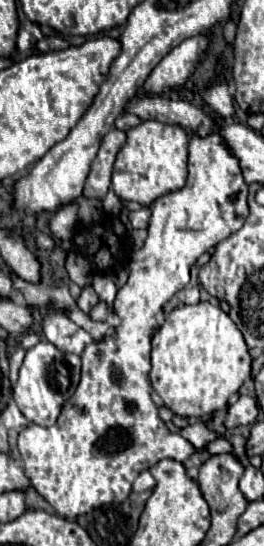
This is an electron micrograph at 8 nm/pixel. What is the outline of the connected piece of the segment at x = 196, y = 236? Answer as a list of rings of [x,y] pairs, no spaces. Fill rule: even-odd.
[[[214,130],[214,132],[212,132],[210,136],[206,136],[206,138],[190,136],[188,182],[186,182],[186,186],[184,186],[182,190],[172,192],[172,194],[166,194],[166,196],[158,198],[158,200],[150,206],[152,218],[150,218],[150,226],[148,226],[148,238],[146,238],[144,246],[142,246],[138,252],[132,254],[132,258],[130,258],[130,276],[128,276],[128,282],[118,290],[118,294],[116,294],[116,298],[114,298],[112,312],[120,316],[120,326],[114,328],[114,334],[112,334],[112,336],[104,336],[102,340],[88,344],[88,346],[84,348],[84,352],[80,354],[80,358],[82,358],[82,378],[80,378],[80,384],[78,384],[78,388],[76,388],[74,396],[62,406],[62,412],[60,412],[60,416],[58,416],[58,422],[56,422],[54,426],[50,426],[50,428],[42,428],[42,426],[30,424],[30,426],[26,426],[26,428],[20,432],[20,436],[18,436],[18,450],[20,450],[22,462],[24,462],[24,472],[26,472],[26,476],[30,478],[32,486],[36,488],[36,492],[38,492],[48,504],[52,504],[54,510],[56,510],[60,516],[64,516],[64,518],[76,518],[76,516],[88,514],[88,512],[92,512],[92,510],[96,510],[96,508],[100,508],[100,506],[104,506],[104,504],[112,504],[112,502],[118,502],[118,504],[120,504],[120,502],[126,500],[128,494],[132,492],[132,482],[136,480],[136,476],[138,476],[142,470],[152,468],[156,462],[160,462],[160,460],[164,460],[164,458],[174,458],[174,460],[184,462],[184,460],[188,460],[192,454],[198,452],[198,448],[194,448],[194,446],[192,446],[188,440],[184,440],[180,434],[168,430],[168,426],[164,424],[164,420],[162,420],[160,414],[158,414],[156,404],[152,402],[152,396],[150,396],[150,378],[148,378],[148,374],[150,374],[150,338],[152,338],[152,334],[154,334],[154,330],[156,330],[156,312],[162,310],[162,306],[164,306],[178,290],[182,290],[182,288],[190,282],[190,268],[194,266],[194,262],[196,262],[204,252],[208,252],[210,246],[214,248],[214,246],[216,246],[218,242],[222,242],[226,236],[230,236],[230,234],[238,232],[238,228],[242,228],[242,224],[244,224],[244,220],[246,220],[246,216],[248,216],[248,202],[246,202],[246,198],[248,198],[248,186],[246,186],[246,182],[244,182],[244,178],[242,178],[240,164],[238,164],[238,160],[230,154],[228,146],[222,142],[218,130]],[[110,430],[118,430],[118,432],[128,430],[130,436],[126,436],[126,434],[112,434],[112,436],[106,436],[106,432],[110,432]],[[100,440],[106,440],[106,442],[110,444],[108,456],[100,456],[100,454],[94,452],[94,450],[96,450],[96,444],[98,444]]]

